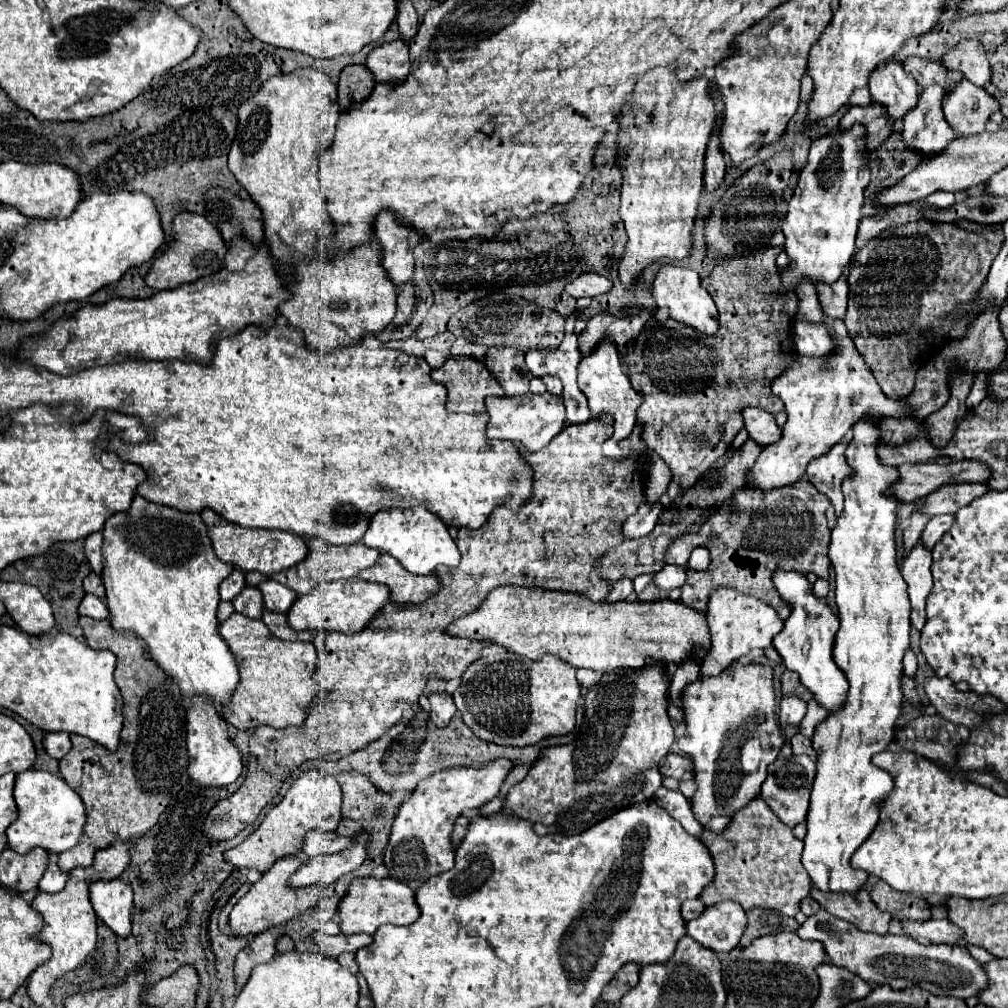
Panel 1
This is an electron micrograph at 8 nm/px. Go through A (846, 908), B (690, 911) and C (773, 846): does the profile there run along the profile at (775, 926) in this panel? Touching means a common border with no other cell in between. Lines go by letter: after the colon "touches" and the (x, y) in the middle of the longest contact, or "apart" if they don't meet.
A: apart
B: apart
C: touches (771, 909)

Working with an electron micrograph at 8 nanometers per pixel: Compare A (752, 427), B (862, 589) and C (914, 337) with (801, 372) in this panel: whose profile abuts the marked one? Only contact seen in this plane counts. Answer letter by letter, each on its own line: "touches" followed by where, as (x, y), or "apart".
A: touches (774, 441)
B: touches (861, 420)
C: touches (872, 373)

